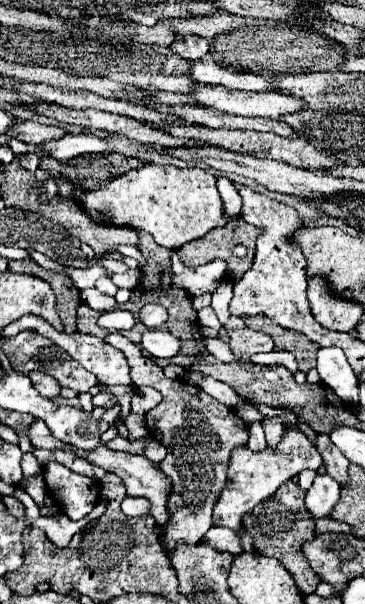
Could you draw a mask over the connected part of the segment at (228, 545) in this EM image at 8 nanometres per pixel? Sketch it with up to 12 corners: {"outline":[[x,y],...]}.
{"outline":[[211,527],[201,541],[231,555],[243,553],[241,539],[227,527]]}

